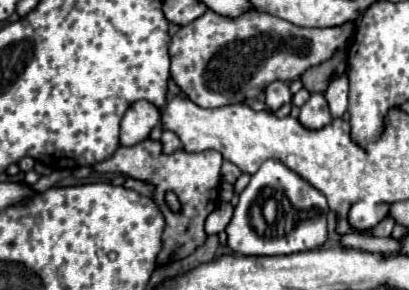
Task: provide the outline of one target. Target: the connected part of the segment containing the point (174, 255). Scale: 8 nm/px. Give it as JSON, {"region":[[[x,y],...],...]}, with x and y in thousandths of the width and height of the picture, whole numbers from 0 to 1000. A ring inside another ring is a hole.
{"region":[[[352,483],[333,503],[318,510],[289,510],[269,545],[240,559],[225,572],[235,593],[293,593],[313,614],[357,628],[377,641],[372,690],[386,710],[386,724],[401,745],[401,800],[396,800],[396,862],[386,869],[381,910],[386,924],[445,897],[465,883],[479,855],[489,855],[504,834],[504,800],[499,800],[499,766],[509,738],[528,717],[533,697],[533,641],[538,641],[538,572],[543,572],[543,531],[533,517],[499,517],[484,531],[460,531],[450,517],[430,517],[425,531],[396,531],[391,490],[377,483]],[[421,655],[435,690],[445,697],[445,731],[425,745],[421,731],[406,731],[401,703],[401,669]]]}

